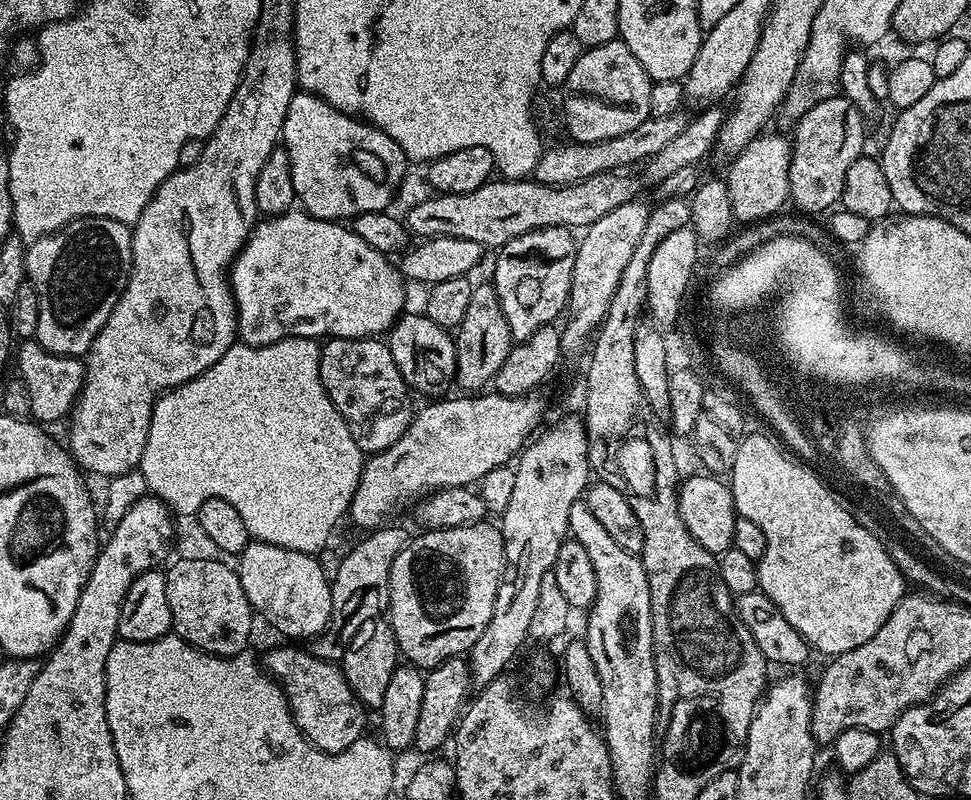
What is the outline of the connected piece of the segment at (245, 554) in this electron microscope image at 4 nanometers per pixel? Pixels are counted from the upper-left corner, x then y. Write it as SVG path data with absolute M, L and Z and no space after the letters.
M252 540L238 554L240 564L235 565L235 570L240 575L242 590L246 590L246 598L250 602L253 613L260 616L272 628L277 628L284 636L289 636L289 641L305 642L323 632L330 622L330 610L332 609L332 586L329 573L324 573L324 568L319 564L315 555L298 550L286 550L282 546L267 544L261 540Z

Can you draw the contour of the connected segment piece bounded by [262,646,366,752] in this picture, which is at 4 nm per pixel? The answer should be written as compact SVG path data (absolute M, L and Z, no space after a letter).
M288 646L292 648L272 648L262 656L262 667L284 691L284 697L288 699L288 708L292 711L292 717L296 725L302 730L302 734L315 748L321 748L324 752L341 752L350 747L355 741L365 735L364 715L366 709L356 697L356 692L346 682L343 671L331 660L319 660L311 651L300 646Z

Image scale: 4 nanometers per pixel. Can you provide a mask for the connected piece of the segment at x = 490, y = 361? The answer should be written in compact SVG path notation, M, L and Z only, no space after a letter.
M482 283L473 287L466 315L463 316L459 328L455 329L454 339L455 383L461 384L464 387L461 389L468 394L476 394L487 389L495 381L498 370L502 370L502 362L506 362L514 343L510 326L506 322L506 314L502 314L502 302L498 302L498 294L491 283Z

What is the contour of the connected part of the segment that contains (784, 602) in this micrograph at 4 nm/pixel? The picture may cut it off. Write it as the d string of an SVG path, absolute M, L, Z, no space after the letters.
M745 435L737 443L736 454L730 461L730 467L732 467L730 487L737 513L750 518L750 522L757 524L762 530L762 534L766 534L766 554L762 554L756 570L760 579L759 591L764 592L770 598L770 602L774 602L774 606L778 606L778 610L782 610L782 618L786 618L786 622L790 622L790 626L794 626L794 630L798 630L798 634L802 634L802 638L806 638L809 649L816 651L817 648L818 651L825 652L825 657L831 658L846 650L854 650L854 646L862 646L862 642L866 642L866 638L874 638L874 634L878 634L878 626L882 626L882 622L886 622L886 618L890 618L894 606L898 606L900 599L906 595L904 576L884 548L884 540L881 537L876 537L866 525L859 524L860 520L847 507L836 508L836 504L832 504L832 496L828 496L828 492L824 492L824 488L820 488L820 484L816 484L816 480L812 480L812 476L808 476L808 466L803 463L799 464L796 461L799 459L785 451L771 435L769 435L770 437L747 436Z

